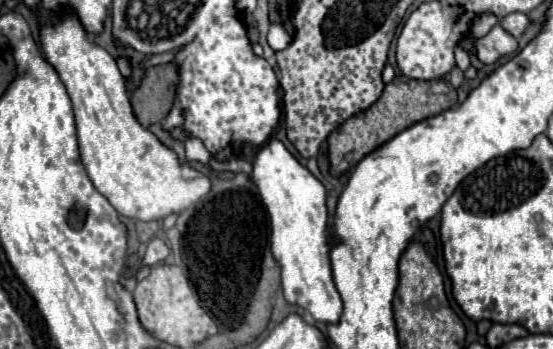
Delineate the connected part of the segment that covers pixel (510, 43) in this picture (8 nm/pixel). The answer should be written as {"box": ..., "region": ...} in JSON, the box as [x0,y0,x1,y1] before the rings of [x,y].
{"box":[474,26,518,64],"region":[[[494,26],[486,36],[476,38],[474,46],[476,46],[476,56],[480,62],[494,64],[500,56],[514,52],[518,48],[518,42],[502,26]]]}

